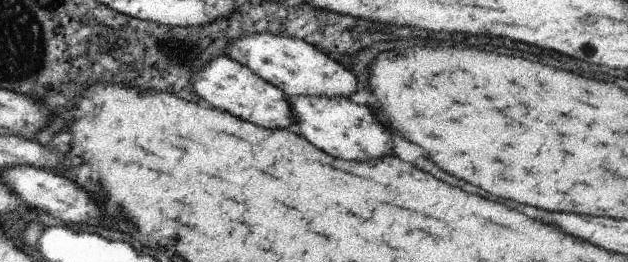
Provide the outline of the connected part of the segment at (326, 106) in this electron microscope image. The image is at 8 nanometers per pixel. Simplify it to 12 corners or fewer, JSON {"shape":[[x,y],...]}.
{"shape":[[289,97],[296,131],[328,155],[392,155],[392,131],[346,97]]}

